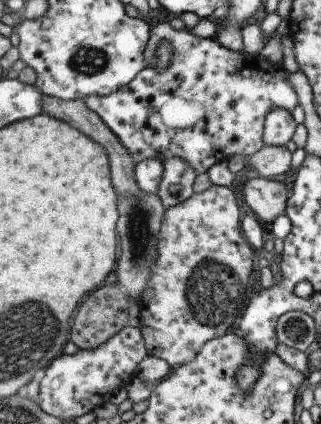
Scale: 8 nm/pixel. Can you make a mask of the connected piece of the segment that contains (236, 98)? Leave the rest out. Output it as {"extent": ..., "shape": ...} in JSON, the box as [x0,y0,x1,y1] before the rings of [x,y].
{"extent":[82,22,297,174],"shape":[[[157,22],[150,26],[149,38],[144,46],[142,57],[145,60],[149,60],[153,51],[156,49],[158,42],[161,39],[168,40],[172,46],[172,59],[170,65],[162,72],[155,72],[151,67],[143,67],[127,84],[121,85],[115,92],[110,92],[106,95],[89,95],[82,98],[85,106],[93,111],[100,119],[101,122],[119,139],[120,145],[128,151],[132,156],[133,162],[138,163],[143,159],[155,159],[163,162],[165,159],[181,159],[186,162],[186,166],[192,168],[192,171],[196,174],[207,172],[209,167],[213,164],[217,164],[222,160],[227,160],[234,154],[240,154],[244,156],[252,155],[257,152],[264,144],[262,141],[262,124],[264,121],[265,113],[271,107],[283,107],[285,110],[292,110],[297,104],[296,95],[291,89],[291,86],[285,81],[283,68],[281,66],[273,65],[266,61],[263,57],[257,55],[247,55],[245,53],[234,53],[226,48],[223,48],[216,42],[215,38],[207,37],[201,38],[192,34],[187,28],[182,30],[174,30],[169,23]]]}

